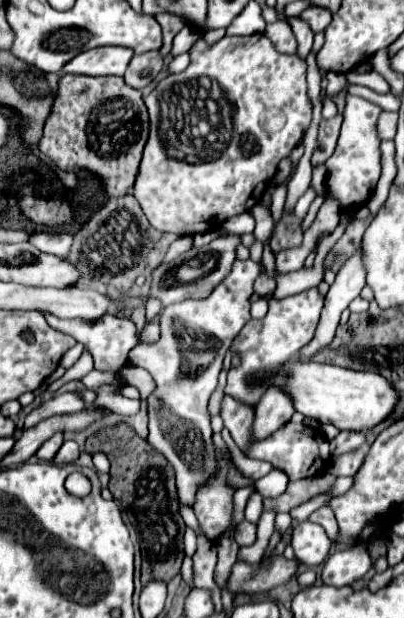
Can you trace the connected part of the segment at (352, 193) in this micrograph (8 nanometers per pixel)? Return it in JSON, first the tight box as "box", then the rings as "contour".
{"box":[327,93,381,209],"contour":[[[347,93],[345,97],[345,109],[343,109],[343,127],[341,137],[337,141],[335,153],[327,159],[327,187],[333,191],[333,195],[339,199],[341,209],[353,209],[359,205],[365,205],[381,175],[381,151],[379,151],[379,137],[377,137],[377,117],[381,113],[381,107]]]}

